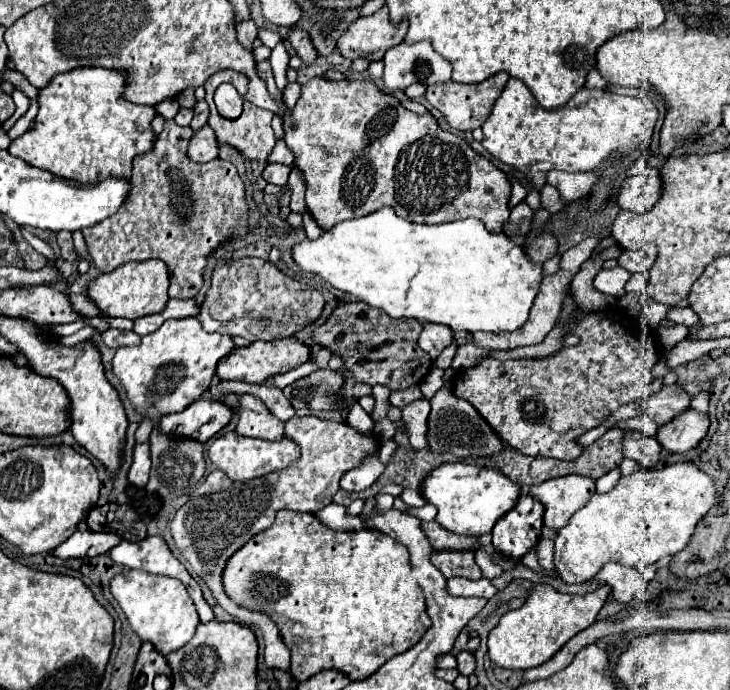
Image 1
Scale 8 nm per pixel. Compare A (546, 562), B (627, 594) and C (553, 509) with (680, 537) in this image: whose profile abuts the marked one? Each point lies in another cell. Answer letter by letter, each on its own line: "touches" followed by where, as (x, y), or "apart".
A: touches (553, 555)
B: touches (609, 562)
C: touches (575, 512)

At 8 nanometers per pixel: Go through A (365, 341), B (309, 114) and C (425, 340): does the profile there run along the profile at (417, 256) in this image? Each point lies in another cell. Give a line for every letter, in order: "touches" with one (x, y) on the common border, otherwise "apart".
A: touches (385, 312)
B: touches (416, 222)
C: touches (441, 324)

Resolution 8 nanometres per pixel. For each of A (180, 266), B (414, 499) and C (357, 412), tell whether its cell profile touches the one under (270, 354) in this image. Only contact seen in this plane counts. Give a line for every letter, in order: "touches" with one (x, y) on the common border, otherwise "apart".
A: apart
B: apart
C: apart

